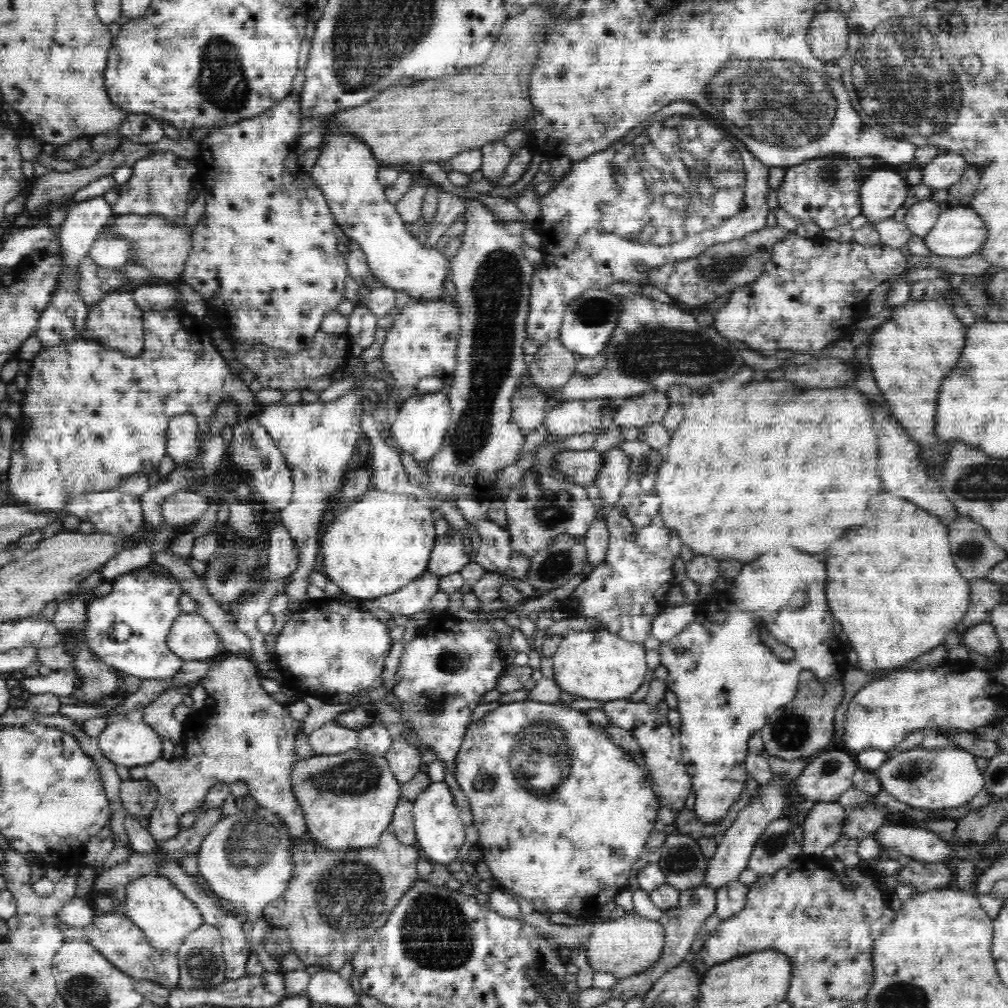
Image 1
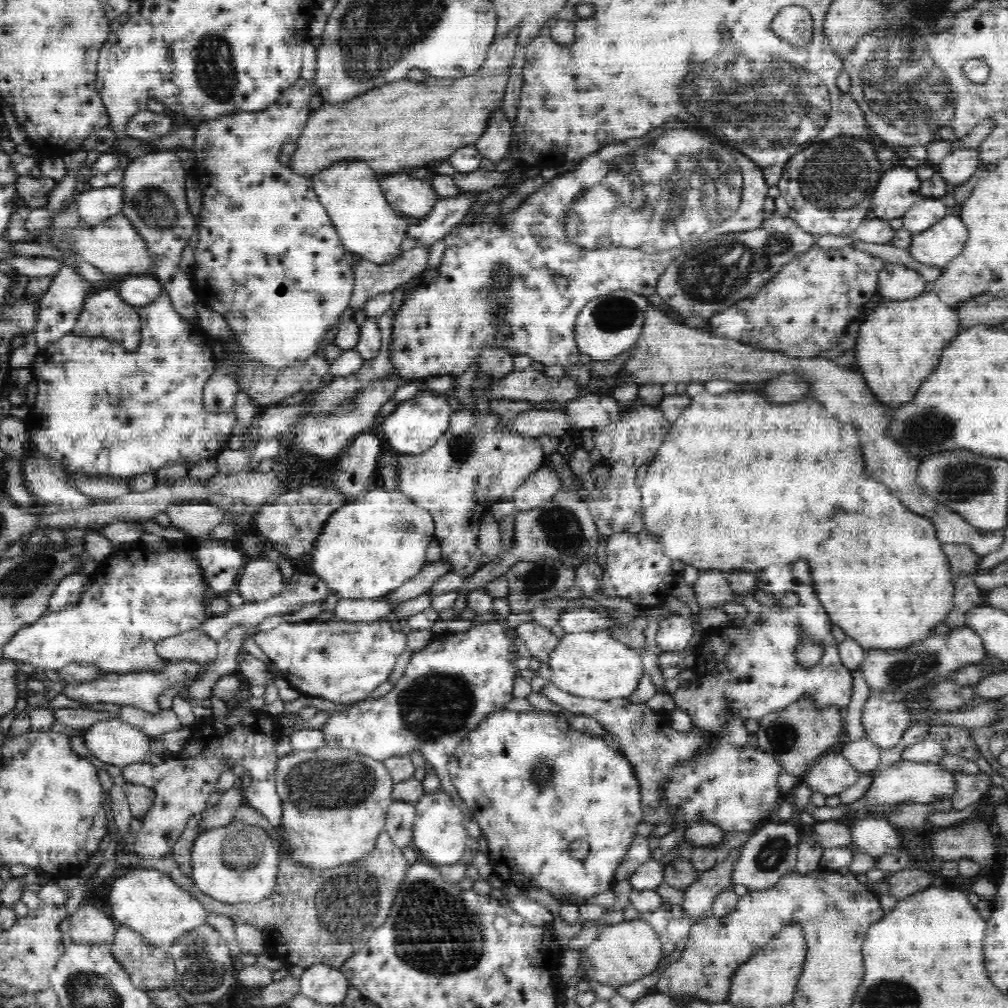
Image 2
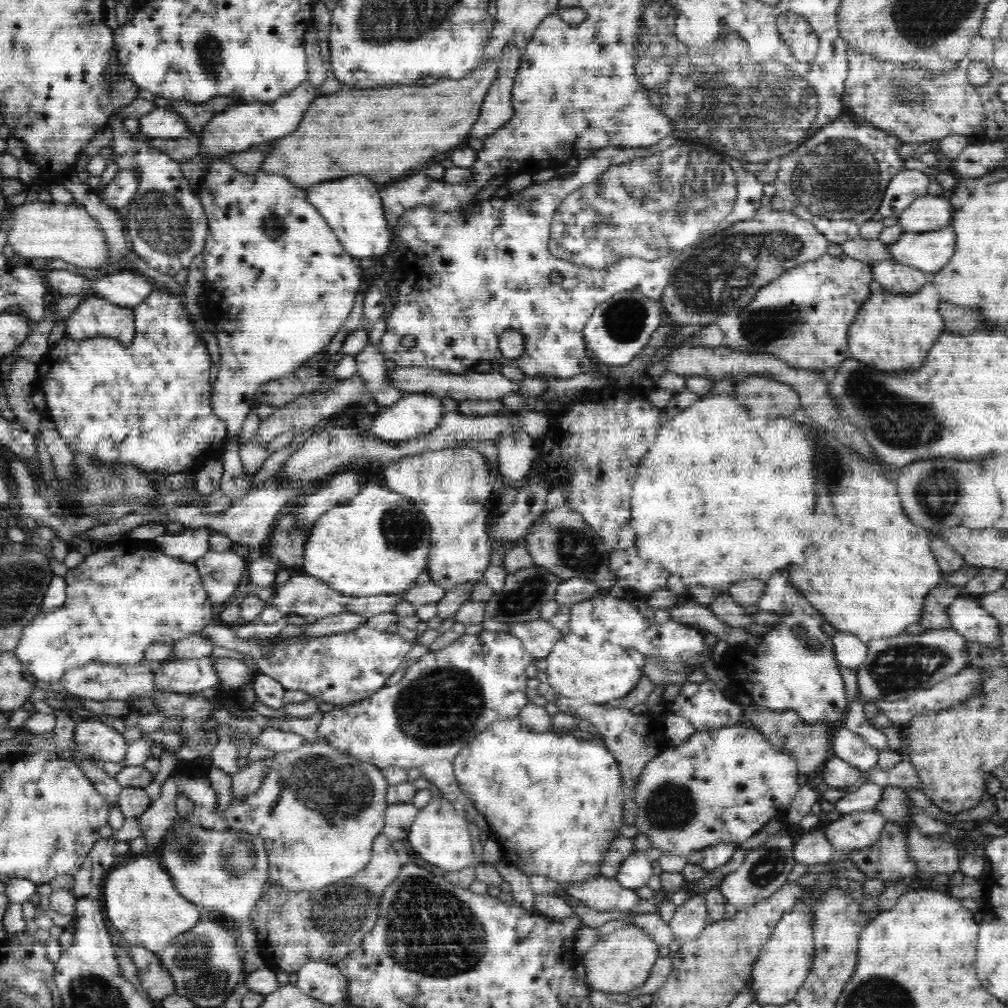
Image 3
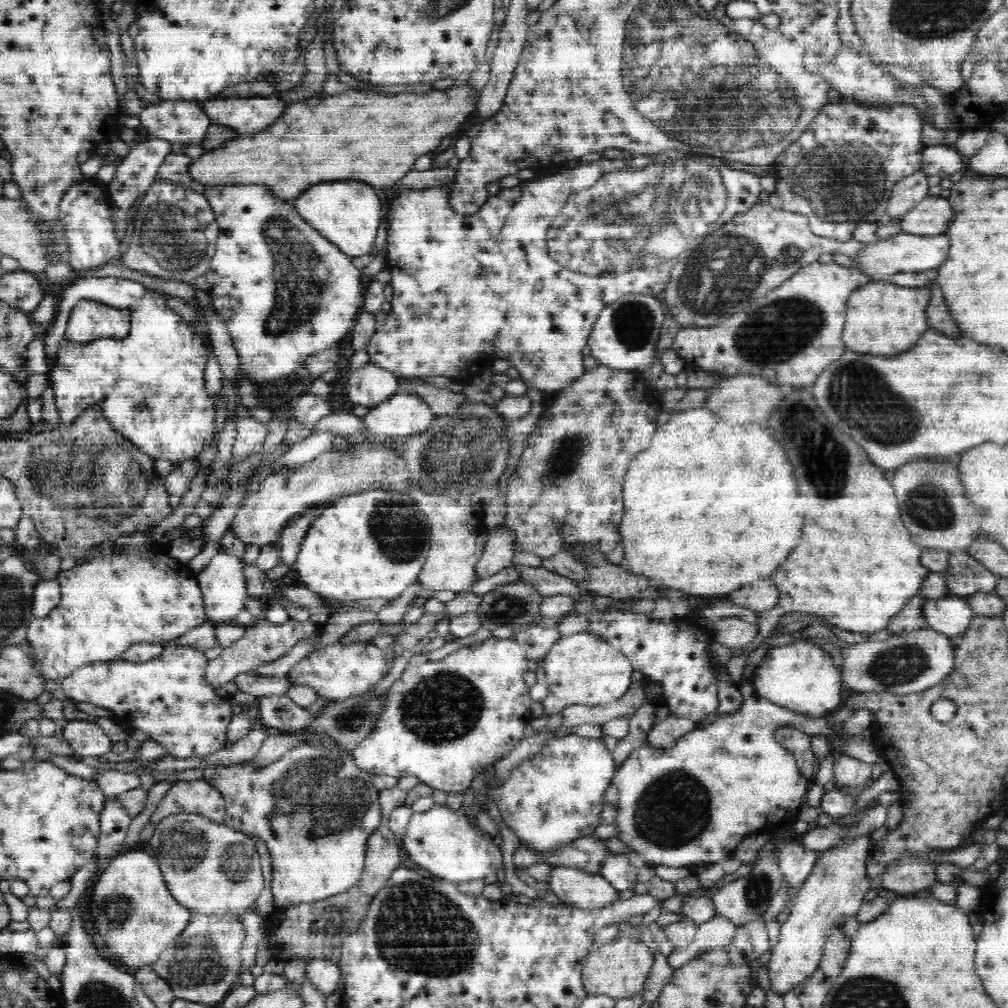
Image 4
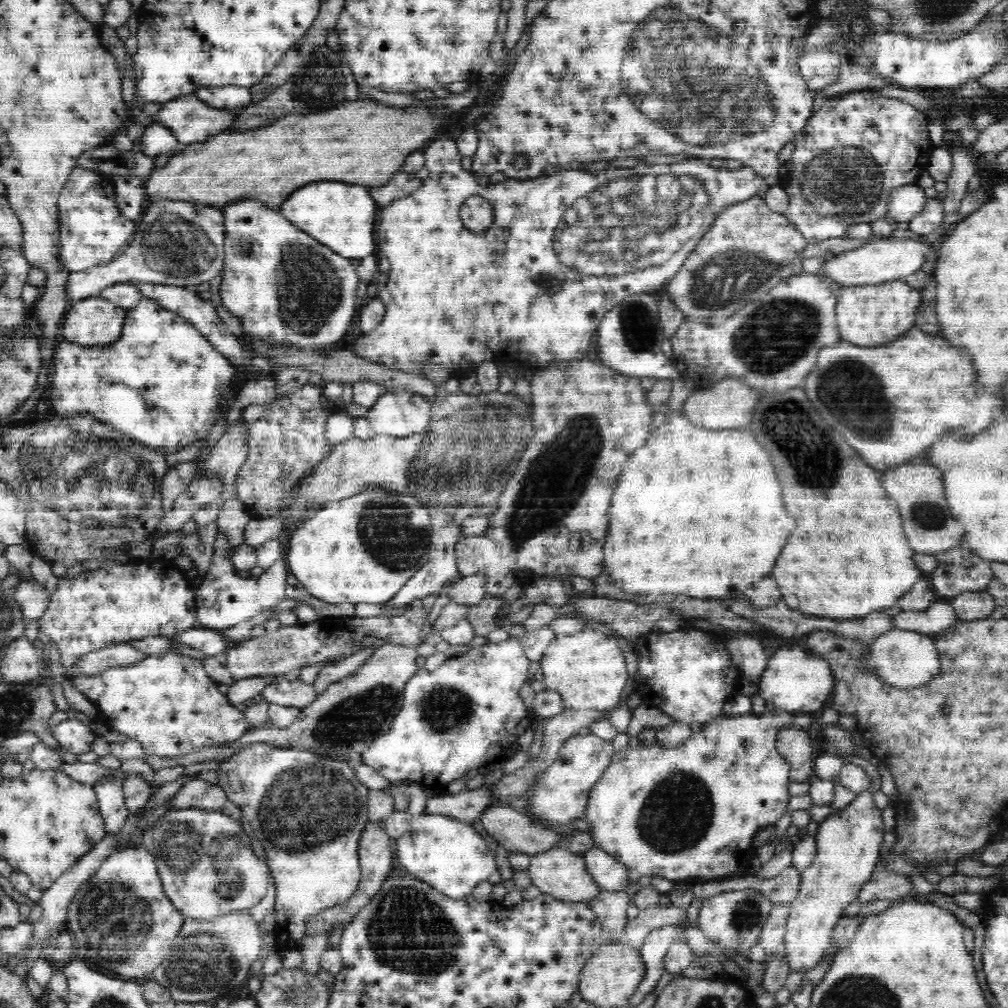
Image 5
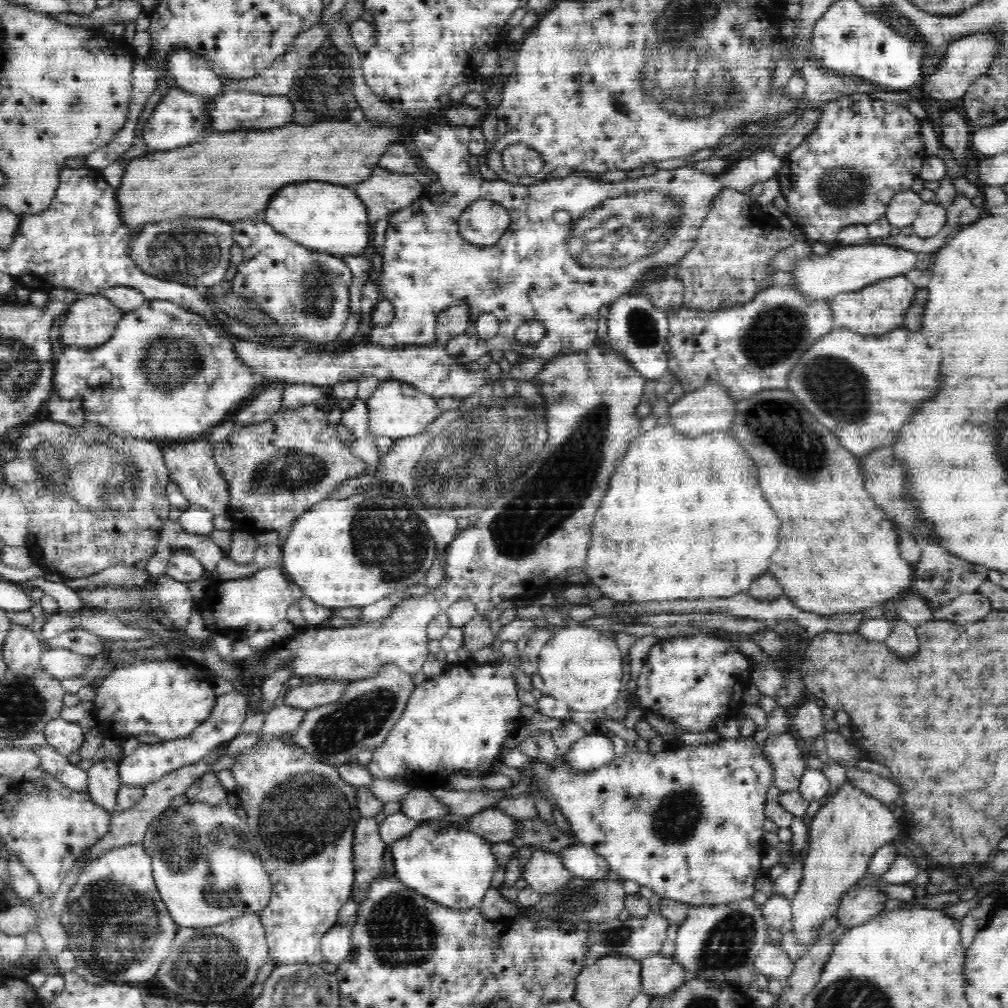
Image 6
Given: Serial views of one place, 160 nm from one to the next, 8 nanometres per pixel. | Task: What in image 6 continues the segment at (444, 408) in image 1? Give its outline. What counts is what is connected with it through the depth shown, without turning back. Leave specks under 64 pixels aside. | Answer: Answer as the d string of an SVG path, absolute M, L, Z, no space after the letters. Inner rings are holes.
M381 381L379 387L365 400L369 412L369 432L380 435L383 438L402 439L408 436L420 434L426 427L436 420L443 412L436 406L437 401L433 396L424 394L414 385L400 381Z

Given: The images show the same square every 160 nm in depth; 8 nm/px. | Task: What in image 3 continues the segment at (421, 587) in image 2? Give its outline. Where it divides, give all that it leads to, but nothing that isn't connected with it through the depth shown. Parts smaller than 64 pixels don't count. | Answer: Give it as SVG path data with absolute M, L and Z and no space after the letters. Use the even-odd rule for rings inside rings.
M301 574L290 576L282 586L276 586L275 598L271 603L266 603L266 605L272 605L280 609L287 616L296 614L305 618L312 615L312 617L316 617L318 620L344 612L350 612L368 618L374 617L381 613L392 612L391 610L402 601L404 601L403 592L398 592L398 594L372 595L371 597L349 597L341 592L332 590L332 588L328 588L328 584L318 578Z

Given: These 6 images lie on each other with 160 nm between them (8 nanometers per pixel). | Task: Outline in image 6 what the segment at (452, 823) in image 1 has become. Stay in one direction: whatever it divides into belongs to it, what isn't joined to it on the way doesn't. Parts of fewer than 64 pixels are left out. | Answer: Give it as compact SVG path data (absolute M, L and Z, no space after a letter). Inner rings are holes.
M432 821L420 822L420 824L417 825L416 828L410 832L410 834L407 834L406 836L400 838L400 840L396 840L390 844L390 852L392 852L392 858L394 860L394 876L396 876L396 878L398 878L404 886L415 890L418 894L422 894L426 898L430 898L434 902L438 902L440 906L447 906L448 908L452 908L452 910L460 911L470 910L472 907L480 908L485 892L488 892L488 890L491 888L490 883L492 882L492 878L494 878L494 871L498 866L496 857L493 855L493 852L490 851L491 843L471 830L464 830L462 827L458 828L455 824L450 823L449 825L441 825L439 827L436 825L432 826L431 823Z

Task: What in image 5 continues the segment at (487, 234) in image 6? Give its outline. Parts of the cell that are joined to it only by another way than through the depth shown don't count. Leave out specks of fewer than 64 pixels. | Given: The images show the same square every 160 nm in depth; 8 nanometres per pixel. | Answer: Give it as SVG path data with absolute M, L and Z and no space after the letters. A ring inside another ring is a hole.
M478 194L461 196L458 214L463 226L474 234L482 234L484 230L488 230L488 226L492 226L492 205Z

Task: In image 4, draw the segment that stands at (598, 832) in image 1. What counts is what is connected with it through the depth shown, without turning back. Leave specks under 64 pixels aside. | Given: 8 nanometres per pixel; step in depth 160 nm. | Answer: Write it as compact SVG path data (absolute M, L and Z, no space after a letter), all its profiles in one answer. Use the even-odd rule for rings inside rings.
M572 734L562 738L548 739L534 758L514 768L512 774L506 775L502 780L494 776L494 783L502 783L502 788L496 790L492 798L498 802L502 820L512 828L512 832L518 838L522 838L530 849L547 853L580 836L591 836L594 828L598 826L598 814L602 812L606 803L607 786L611 784L615 770L616 762L614 762L613 754L604 743L602 736L588 738Z

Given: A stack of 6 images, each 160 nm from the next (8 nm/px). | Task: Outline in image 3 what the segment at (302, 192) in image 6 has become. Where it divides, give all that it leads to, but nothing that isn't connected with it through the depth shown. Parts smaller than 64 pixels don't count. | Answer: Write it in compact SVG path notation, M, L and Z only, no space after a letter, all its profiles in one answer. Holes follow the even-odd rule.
M362 174L319 182L307 189L307 201L323 215L344 250L358 260L384 255L394 241L394 230L386 223L381 196L376 186Z

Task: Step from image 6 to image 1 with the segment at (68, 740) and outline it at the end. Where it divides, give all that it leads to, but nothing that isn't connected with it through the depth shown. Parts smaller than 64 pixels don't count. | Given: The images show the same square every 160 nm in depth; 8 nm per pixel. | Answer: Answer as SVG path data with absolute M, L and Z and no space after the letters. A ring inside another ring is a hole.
M138 717L108 723L96 740L100 752L116 766L146 766L162 758L164 738Z

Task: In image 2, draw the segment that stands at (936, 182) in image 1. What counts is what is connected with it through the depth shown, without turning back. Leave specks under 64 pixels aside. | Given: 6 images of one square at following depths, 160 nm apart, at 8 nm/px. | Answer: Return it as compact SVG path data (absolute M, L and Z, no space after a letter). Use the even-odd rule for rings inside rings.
M962 148L954 150L935 168L946 184L954 185L966 182L980 166L980 153L978 149Z

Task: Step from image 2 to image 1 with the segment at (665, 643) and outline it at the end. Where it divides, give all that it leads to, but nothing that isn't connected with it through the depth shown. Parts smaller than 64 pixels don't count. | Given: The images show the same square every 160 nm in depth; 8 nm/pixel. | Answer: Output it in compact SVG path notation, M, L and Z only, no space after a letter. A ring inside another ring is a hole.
M667 605L664 612L661 612L653 622L650 636L666 642L680 634L680 630L688 627L695 618L695 605Z

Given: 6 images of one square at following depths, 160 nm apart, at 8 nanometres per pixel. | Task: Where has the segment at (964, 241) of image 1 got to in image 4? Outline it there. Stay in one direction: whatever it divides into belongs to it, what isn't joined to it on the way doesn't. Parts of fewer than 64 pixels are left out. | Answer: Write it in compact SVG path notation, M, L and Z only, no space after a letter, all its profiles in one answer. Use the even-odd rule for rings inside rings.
M902 232L889 239L878 239L875 243L866 245L860 254L856 255L854 262L856 262L856 268L863 270L863 273L867 274L872 281L885 281L888 276L898 272L937 270L946 260L950 245L949 236L946 233L920 236Z

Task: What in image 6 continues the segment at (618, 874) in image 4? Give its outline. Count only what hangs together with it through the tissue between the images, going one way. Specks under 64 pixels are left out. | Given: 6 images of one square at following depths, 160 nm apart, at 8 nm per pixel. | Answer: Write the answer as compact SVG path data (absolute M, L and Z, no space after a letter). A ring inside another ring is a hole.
M576 842L557 852L564 868L574 877L604 880L611 870L607 860L596 854L591 846Z

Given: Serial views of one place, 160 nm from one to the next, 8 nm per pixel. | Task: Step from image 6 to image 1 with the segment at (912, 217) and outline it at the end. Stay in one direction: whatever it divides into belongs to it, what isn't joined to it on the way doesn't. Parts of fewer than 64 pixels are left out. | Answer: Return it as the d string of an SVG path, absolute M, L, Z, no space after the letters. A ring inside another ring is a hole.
M874 167L870 176L863 178L860 186L862 214L870 223L892 218L898 208L906 206L910 188L906 180L898 175L896 167Z

